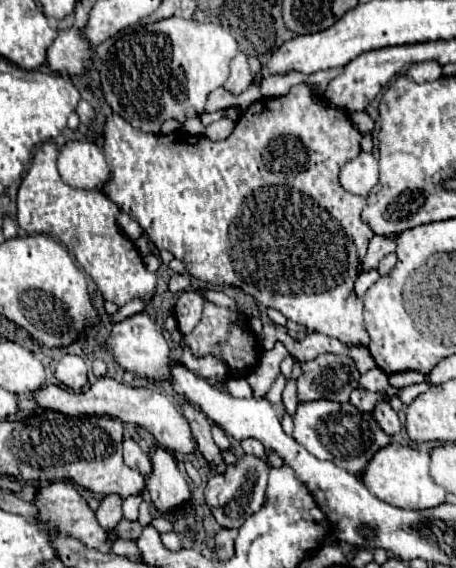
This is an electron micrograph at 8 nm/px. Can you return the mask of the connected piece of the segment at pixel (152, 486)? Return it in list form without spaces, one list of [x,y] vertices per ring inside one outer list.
[[[154,450],[150,454],[150,460],[152,472],[148,476],[146,488],[152,504],[158,508],[160,514],[176,512],[190,498],[186,476],[178,470],[176,460],[168,450]]]

